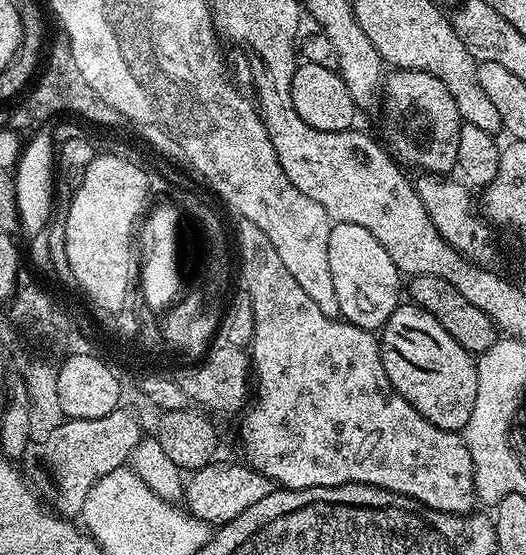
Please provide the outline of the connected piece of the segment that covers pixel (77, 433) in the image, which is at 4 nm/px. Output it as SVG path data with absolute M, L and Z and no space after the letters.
M119 406L111 414L103 414L103 418L65 418L47 434L45 441L32 445L31 458L33 456L38 470L49 476L77 476L80 472L100 474L126 467L142 439L136 414Z

